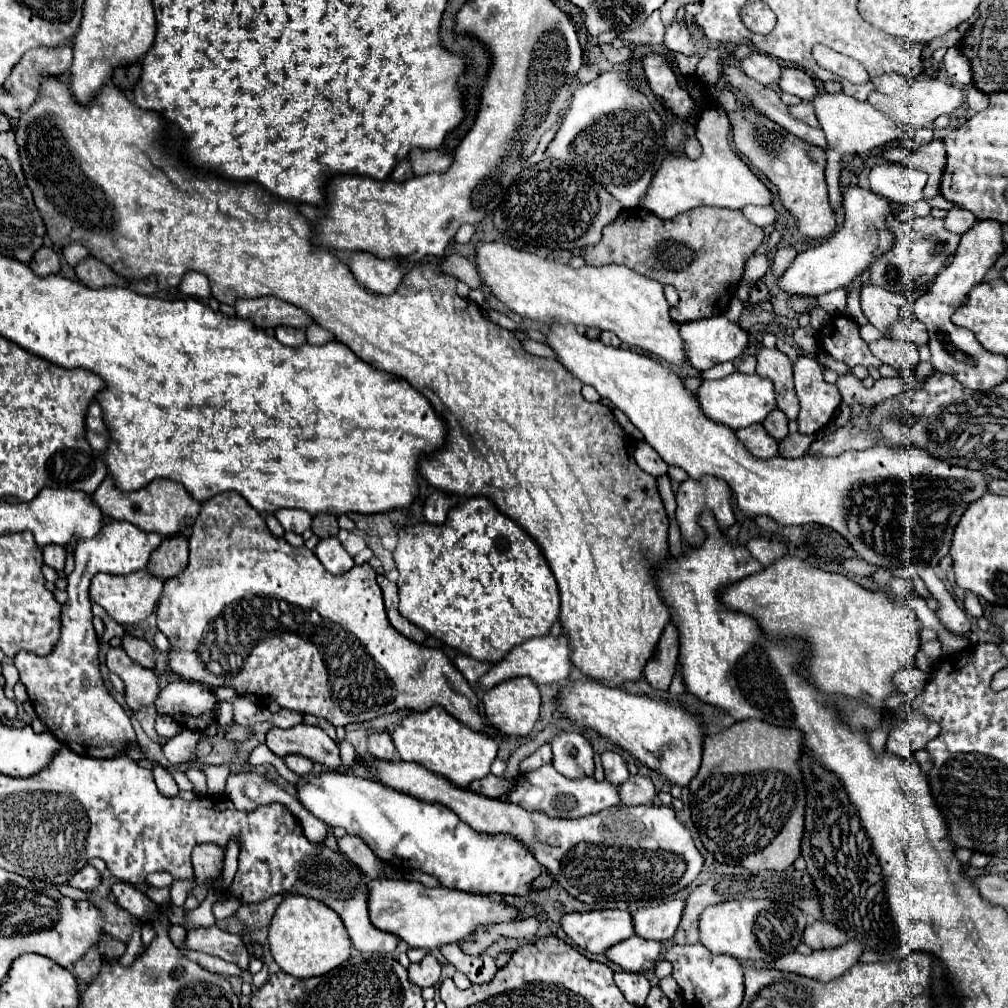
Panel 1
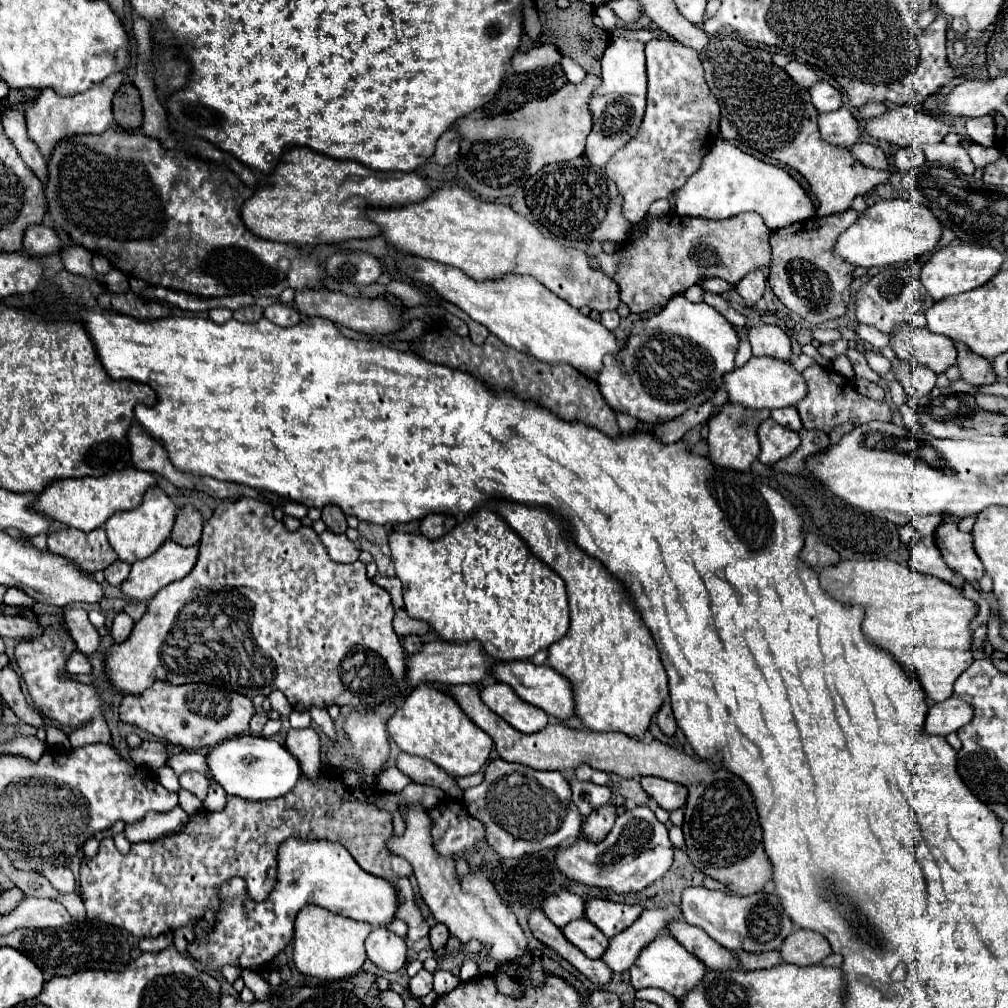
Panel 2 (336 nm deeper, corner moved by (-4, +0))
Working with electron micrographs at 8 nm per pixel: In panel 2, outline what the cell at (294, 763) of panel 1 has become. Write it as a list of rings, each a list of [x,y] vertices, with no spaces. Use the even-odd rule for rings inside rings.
[[[290,728],[284,740],[284,746],[290,754],[294,754],[300,760],[302,772],[308,780],[316,780],[320,776],[320,736],[314,728]]]

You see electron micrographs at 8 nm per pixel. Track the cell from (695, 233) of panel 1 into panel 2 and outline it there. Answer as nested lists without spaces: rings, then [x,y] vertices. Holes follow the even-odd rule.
[[[746,212],[728,220],[706,220],[678,214],[648,216],[642,220],[640,232],[628,232],[626,242],[620,248],[622,260],[614,274],[614,280],[620,286],[620,298],[632,314],[644,314],[664,308],[676,294],[698,284],[700,278],[724,278],[730,284],[738,284],[750,270],[766,268],[770,264],[770,234],[772,230],[756,212]]]

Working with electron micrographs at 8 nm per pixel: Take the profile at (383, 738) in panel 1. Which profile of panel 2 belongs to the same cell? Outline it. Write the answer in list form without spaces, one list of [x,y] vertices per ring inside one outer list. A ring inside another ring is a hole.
[[[400,752],[400,756],[396,758],[396,768],[406,776],[410,776],[412,782],[436,786],[436,788],[442,788],[452,798],[462,798],[462,790],[458,788],[456,780],[450,774],[446,774],[442,768],[432,764],[430,760]]]

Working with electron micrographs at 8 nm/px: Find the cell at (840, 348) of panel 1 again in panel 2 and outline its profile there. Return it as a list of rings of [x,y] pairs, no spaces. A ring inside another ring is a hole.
[[[848,348],[848,350],[846,350],[846,356],[850,358],[850,362],[852,362],[854,372],[856,372],[858,378],[866,378],[866,380],[870,380],[870,382],[880,382],[880,376],[868,366],[868,362],[866,362],[866,358],[864,358],[862,352],[858,352],[858,350],[854,350],[854,348]]]

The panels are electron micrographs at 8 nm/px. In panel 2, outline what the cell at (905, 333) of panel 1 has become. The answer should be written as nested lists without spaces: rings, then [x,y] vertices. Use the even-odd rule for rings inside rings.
[[[954,342],[954,346],[956,346],[956,352],[958,352],[956,366],[960,370],[962,380],[966,380],[968,384],[974,384],[974,386],[992,384],[992,382],[998,380],[994,370],[992,370],[992,364],[986,358],[972,354],[972,350],[968,350],[968,346],[964,346],[964,344]]]

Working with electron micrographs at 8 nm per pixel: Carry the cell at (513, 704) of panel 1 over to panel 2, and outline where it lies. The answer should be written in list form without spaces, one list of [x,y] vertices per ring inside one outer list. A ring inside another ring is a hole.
[[[494,682],[484,686],[482,700],[490,710],[494,710],[500,718],[524,734],[538,732],[548,724],[548,714],[524,702],[508,684]]]

